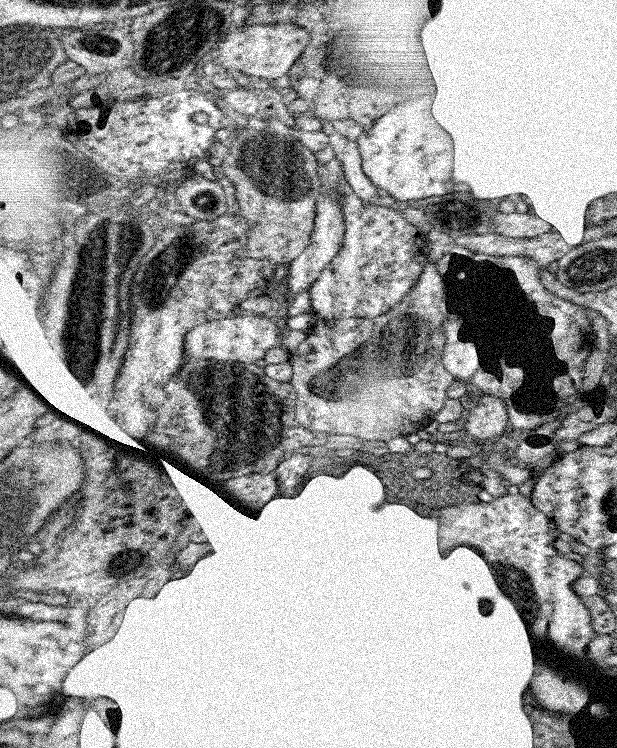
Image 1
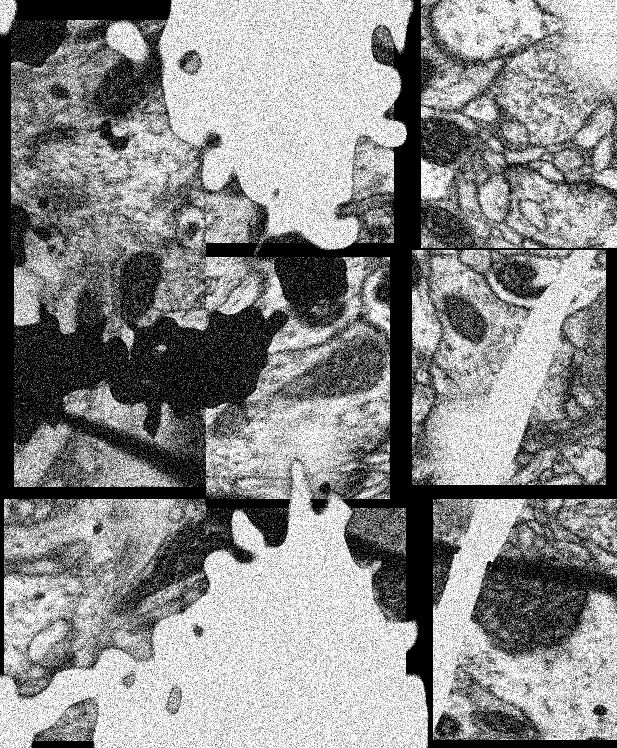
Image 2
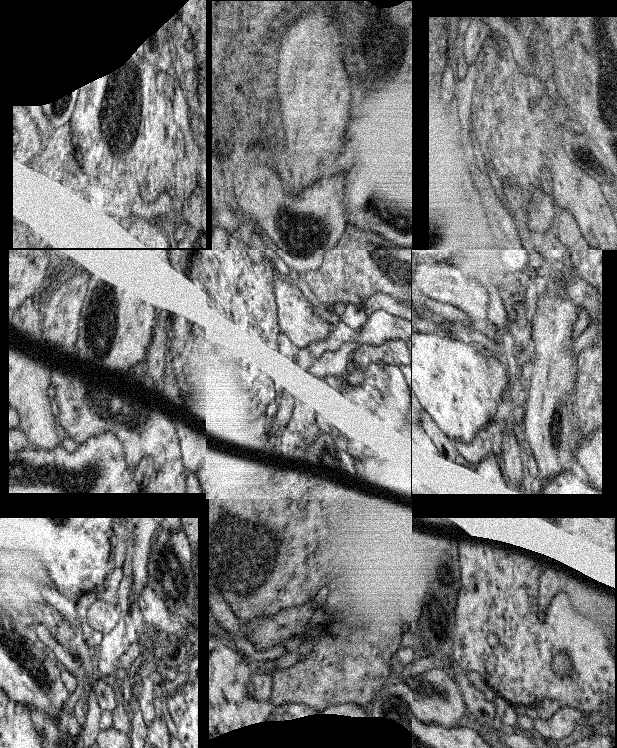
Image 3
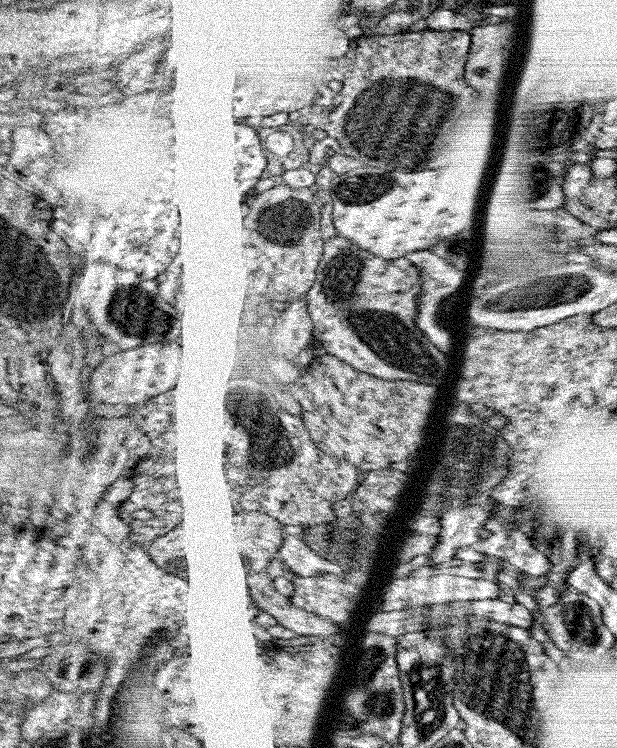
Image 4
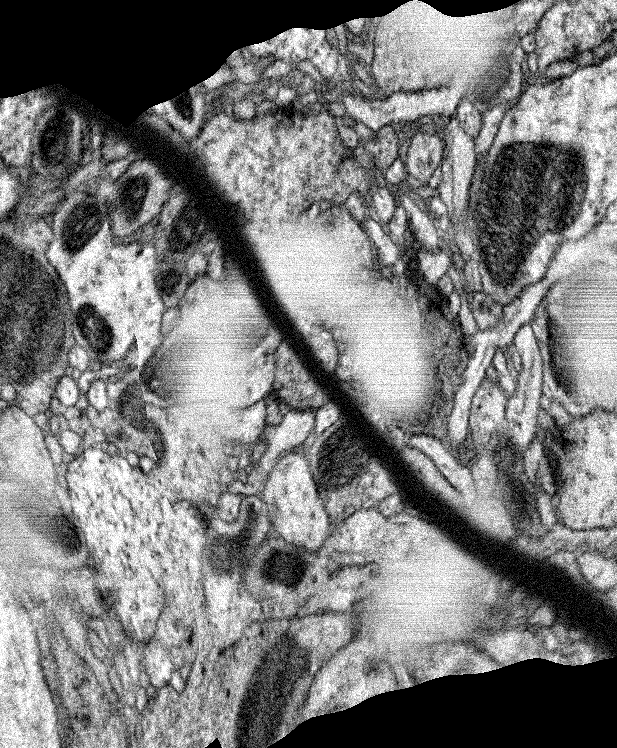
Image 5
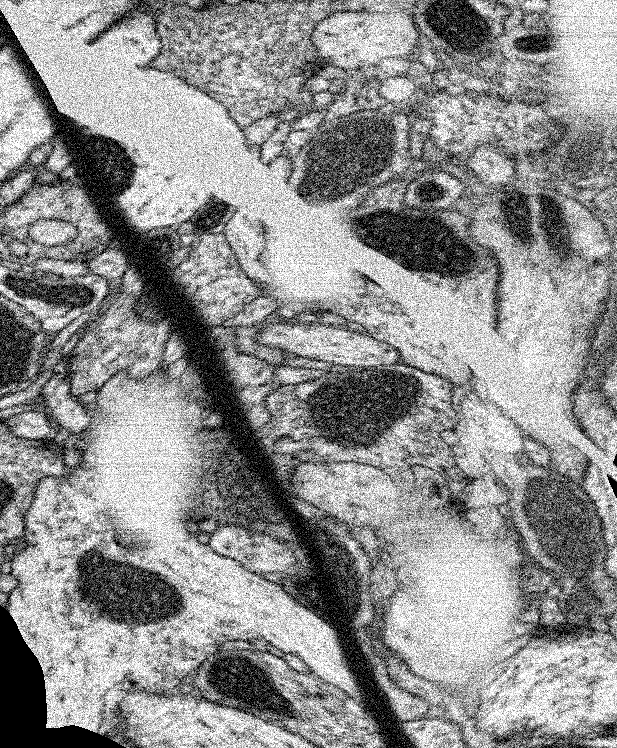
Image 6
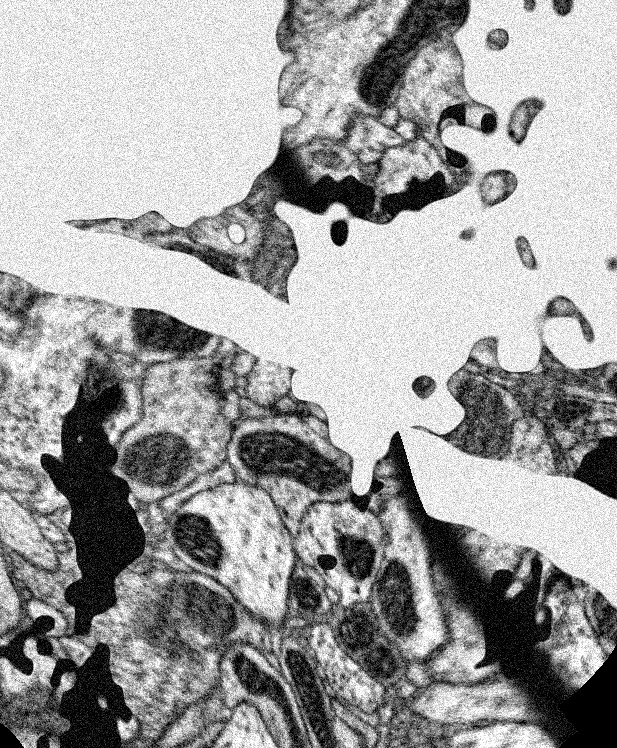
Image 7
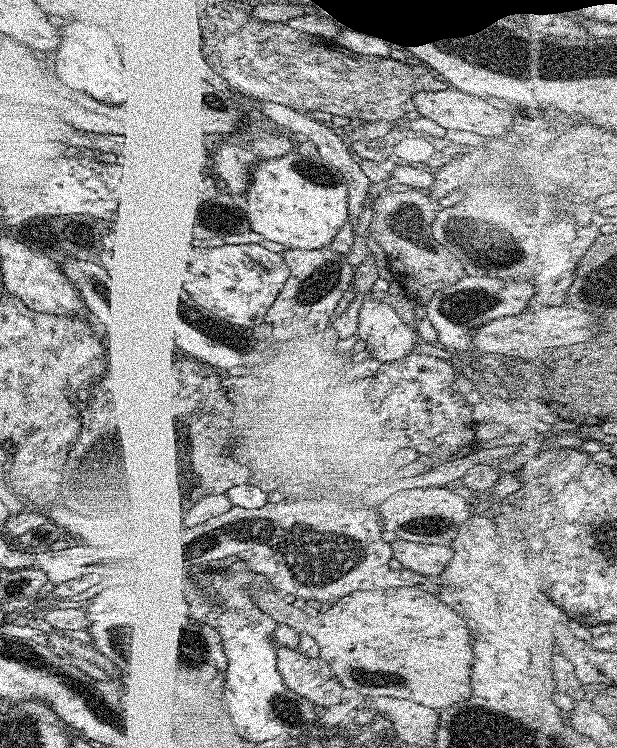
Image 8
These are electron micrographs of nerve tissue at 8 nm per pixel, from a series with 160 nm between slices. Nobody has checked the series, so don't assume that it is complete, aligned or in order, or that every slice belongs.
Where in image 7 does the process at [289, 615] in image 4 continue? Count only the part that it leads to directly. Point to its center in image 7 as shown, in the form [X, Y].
[370, 139]

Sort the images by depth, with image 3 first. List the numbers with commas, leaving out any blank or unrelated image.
3, 8, 7, 4, 5, 2, 1, 6

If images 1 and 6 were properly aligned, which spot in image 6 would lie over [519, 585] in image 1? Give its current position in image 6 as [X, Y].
[85, 581]

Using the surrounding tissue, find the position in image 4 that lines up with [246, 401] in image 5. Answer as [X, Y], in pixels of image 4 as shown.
[316, 324]

